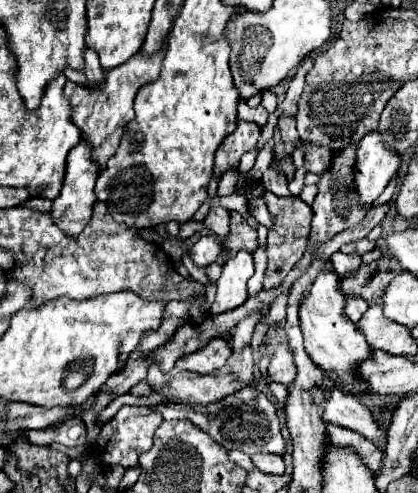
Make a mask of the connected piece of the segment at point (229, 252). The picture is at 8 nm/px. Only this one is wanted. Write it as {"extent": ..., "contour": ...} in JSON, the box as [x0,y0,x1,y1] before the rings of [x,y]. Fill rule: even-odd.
{"extent":[220,211,258,259],"contour":[[[230,211],[230,233],[220,239],[220,251],[224,259],[232,259],[240,249],[254,251],[256,247],[258,247],[256,229],[252,229],[240,213]]]}

